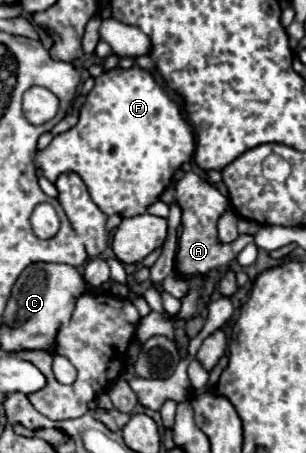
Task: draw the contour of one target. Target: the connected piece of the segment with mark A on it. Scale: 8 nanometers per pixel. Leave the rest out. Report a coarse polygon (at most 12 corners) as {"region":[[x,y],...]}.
{"region":[[186,172],[176,202],[182,232],[174,270],[182,278],[228,266],[249,234],[218,240],[230,202]]}

